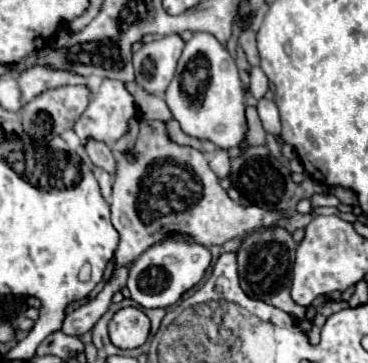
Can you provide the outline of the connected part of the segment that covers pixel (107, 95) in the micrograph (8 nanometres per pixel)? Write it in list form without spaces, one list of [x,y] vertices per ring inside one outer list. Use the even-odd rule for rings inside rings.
[[[105,78],[99,92],[93,96],[93,100],[89,102],[87,110],[81,114],[81,118],[75,122],[73,130],[79,136],[81,144],[85,146],[89,140],[97,140],[103,144],[113,144],[115,140],[119,140],[123,134],[129,132],[129,120],[135,116],[135,102],[133,96],[129,94],[129,90],[125,88],[125,82],[121,80],[111,80]]]

